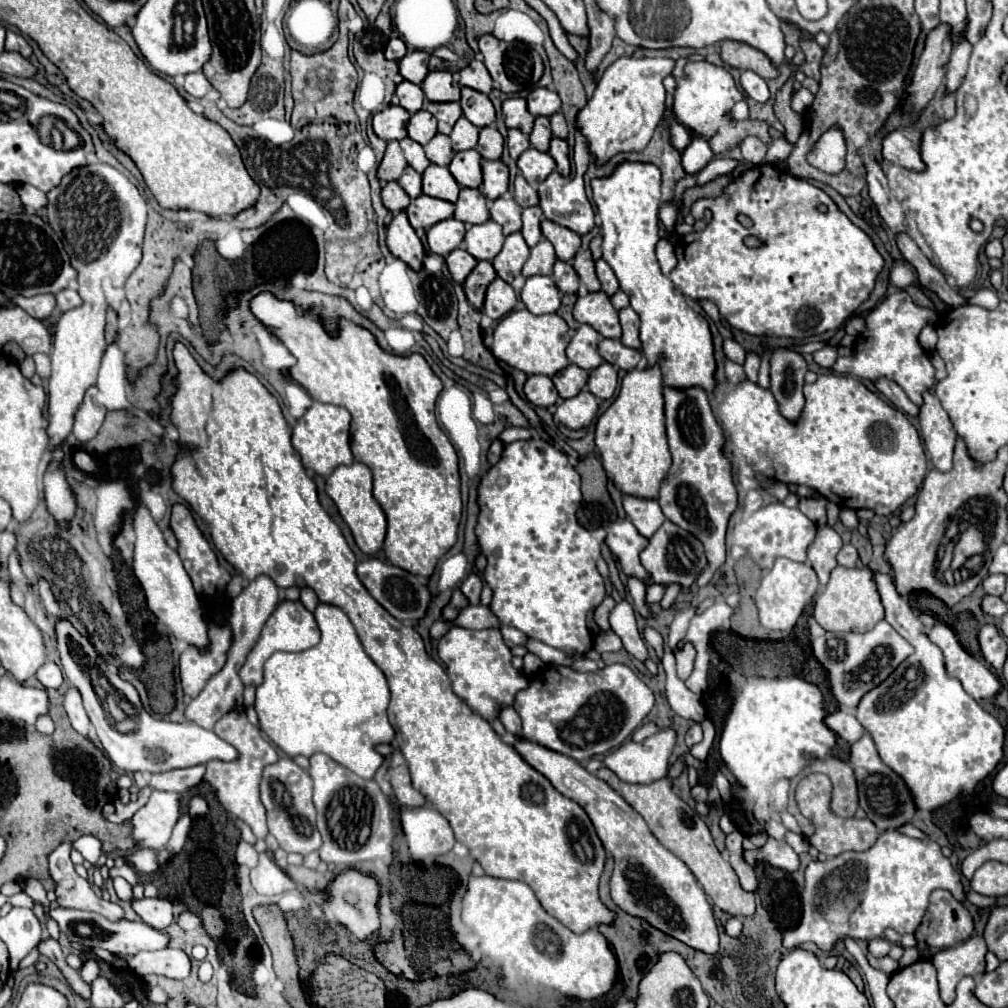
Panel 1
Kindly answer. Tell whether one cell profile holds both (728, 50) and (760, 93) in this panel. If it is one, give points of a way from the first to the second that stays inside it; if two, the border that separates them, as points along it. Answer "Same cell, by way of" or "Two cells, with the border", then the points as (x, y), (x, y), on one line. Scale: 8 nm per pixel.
Two cells, with the border (741, 71), (751, 70), (752, 72), (756, 72), (758, 76), (765, 78), (767, 81)

